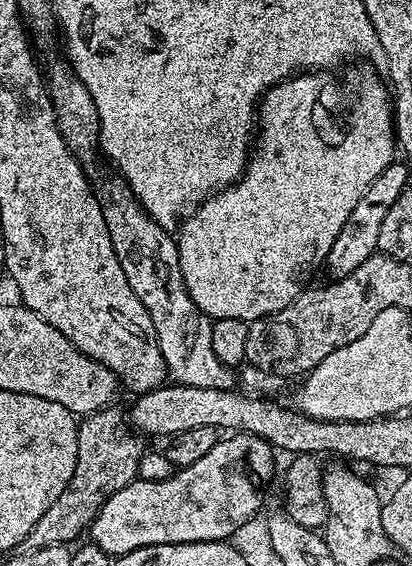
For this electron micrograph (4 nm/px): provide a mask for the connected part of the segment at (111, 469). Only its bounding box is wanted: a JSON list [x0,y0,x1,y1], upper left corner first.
[25,409,142,550]

